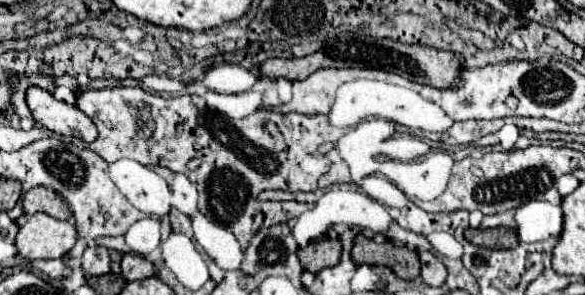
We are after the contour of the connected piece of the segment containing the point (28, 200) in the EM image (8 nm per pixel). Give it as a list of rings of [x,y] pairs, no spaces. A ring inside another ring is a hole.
[[[36,186],[36,188],[28,190],[22,198],[22,206],[24,206],[24,214],[46,212],[58,220],[70,218],[70,210],[68,210],[66,202],[54,190],[48,190],[44,186]]]

